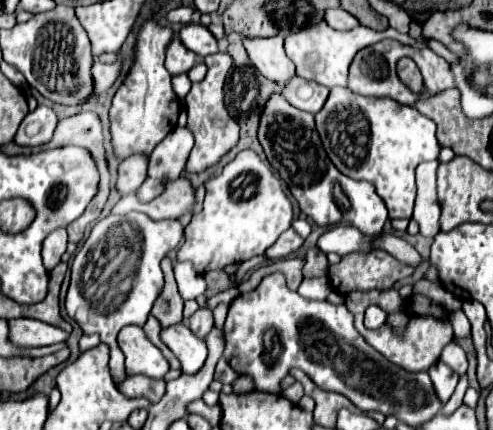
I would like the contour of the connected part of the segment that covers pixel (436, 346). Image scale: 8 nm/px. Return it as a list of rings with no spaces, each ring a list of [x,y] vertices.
[[[352,291],[352,295],[346,295],[346,297],[344,297],[344,303],[346,303],[346,307],[352,311],[352,315],[354,315],[354,327],[356,327],[356,331],[358,331],[378,353],[382,353],[382,355],[384,355],[386,359],[390,359],[394,365],[398,365],[398,367],[402,367],[402,369],[408,369],[408,371],[426,371],[432,363],[438,361],[444,345],[454,339],[454,335],[452,335],[452,325],[450,325],[448,319],[432,319],[432,317],[426,317],[426,315],[414,315],[414,317],[408,321],[408,325],[406,325],[406,329],[404,329],[402,335],[396,335],[394,329],[392,329],[388,323],[384,323],[384,327],[380,327],[380,331],[366,331],[364,323],[356,323],[356,321],[362,321],[362,313],[364,313],[364,311],[362,311],[360,291],[356,291],[356,293]]]

